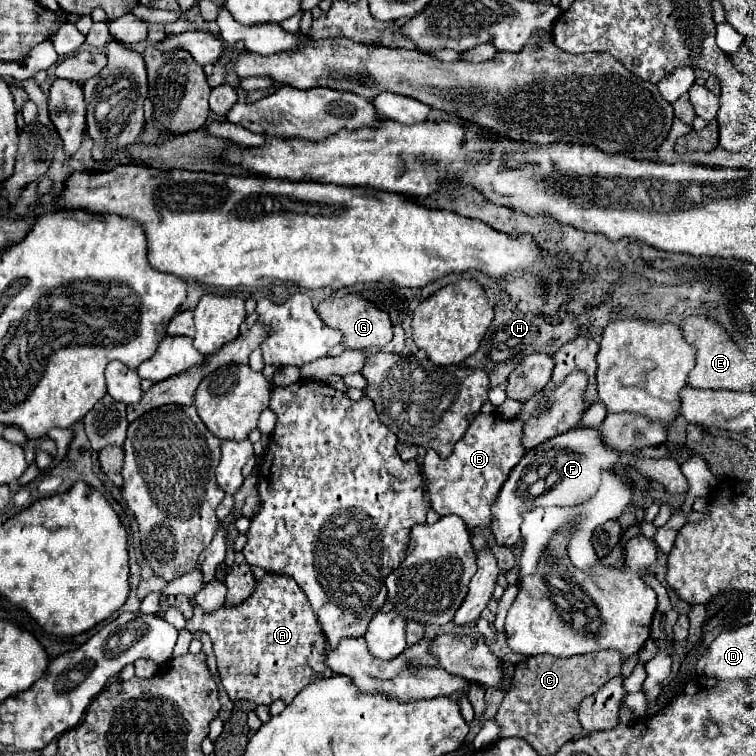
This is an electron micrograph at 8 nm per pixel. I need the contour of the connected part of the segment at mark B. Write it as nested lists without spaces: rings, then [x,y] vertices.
[[[499,412],[477,414],[465,436],[455,444],[449,458],[441,458],[435,450],[427,450],[423,460],[423,474],[429,488],[431,508],[439,516],[455,514],[463,518],[469,528],[487,528],[493,520],[491,504],[505,484],[511,468],[519,464],[525,450],[521,446],[523,428],[517,418],[505,418]]]

